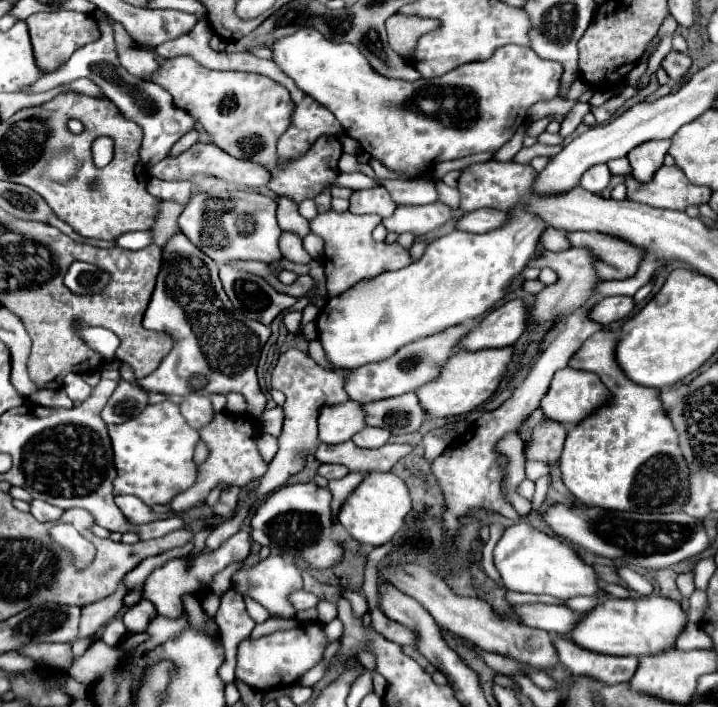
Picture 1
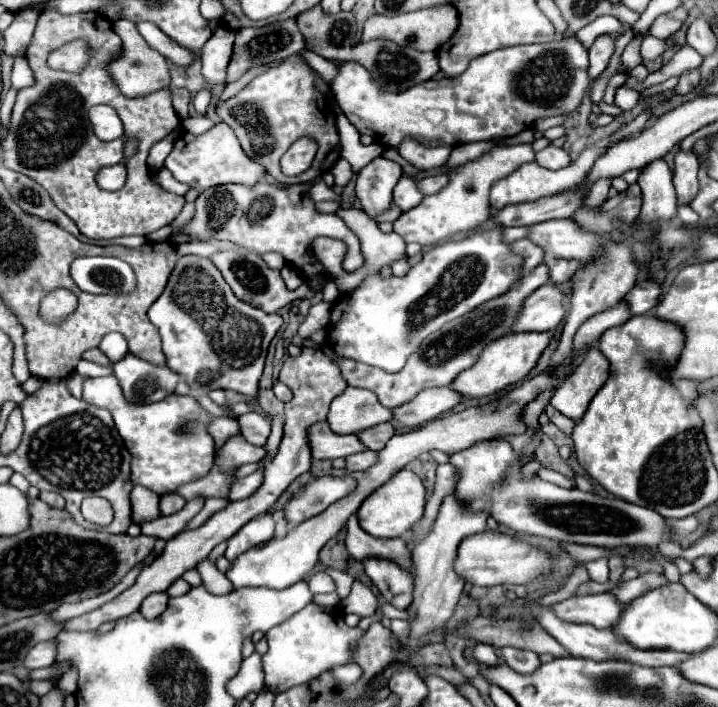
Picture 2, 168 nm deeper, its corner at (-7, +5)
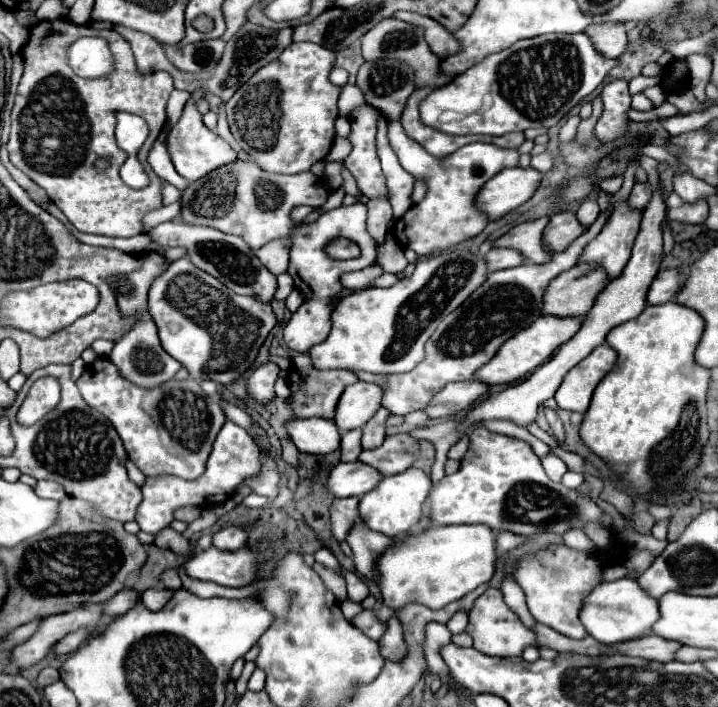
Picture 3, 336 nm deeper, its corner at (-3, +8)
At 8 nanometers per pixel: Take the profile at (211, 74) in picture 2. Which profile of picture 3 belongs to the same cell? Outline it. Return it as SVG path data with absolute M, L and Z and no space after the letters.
M201 89L191 95L191 99L187 101L187 105L183 109L183 115L181 115L179 123L169 131L171 161L173 161L175 169L177 169L177 173L187 181L197 181L199 177L205 177L209 171L213 171L213 169L217 169L221 165L227 165L233 159L237 159L235 149L227 141L223 141L217 133L213 133L211 129L207 129L203 125L201 113L195 109L195 99L199 99L199 97L203 97Z

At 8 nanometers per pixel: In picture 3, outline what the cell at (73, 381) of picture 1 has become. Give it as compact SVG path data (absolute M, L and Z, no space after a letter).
M97 357L87 365L83 375L77 379L77 387L89 407L109 417L123 439L129 459L147 477L169 473L181 479L197 479L205 471L211 445L227 421L219 397L205 395L197 381L171 379L165 385L145 389L121 377L109 357Z

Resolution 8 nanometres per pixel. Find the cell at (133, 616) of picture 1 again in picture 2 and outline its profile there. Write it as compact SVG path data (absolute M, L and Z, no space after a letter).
M161 592L161 594L151 594L147 600L143 600L139 612L141 612L147 620L153 620L153 618L157 618L157 616L167 608L167 600L169 600L169 596L167 596L165 592Z

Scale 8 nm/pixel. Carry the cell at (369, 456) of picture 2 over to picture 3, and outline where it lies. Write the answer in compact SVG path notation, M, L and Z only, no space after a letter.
M409 433L385 437L385 443L377 449L363 451L359 461L373 465L383 475L397 475L409 469L421 455L421 443Z

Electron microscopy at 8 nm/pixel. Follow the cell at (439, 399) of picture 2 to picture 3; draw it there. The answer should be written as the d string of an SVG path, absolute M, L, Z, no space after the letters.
M481 381L449 383L449 385L445 385L445 389L441 389L441 393L437 393L437 397L433 397L433 401L427 405L425 413L429 413L431 419L457 415L457 413L465 411L467 407L471 407L473 403L477 403L487 393L487 389L489 389L489 385L481 383Z

